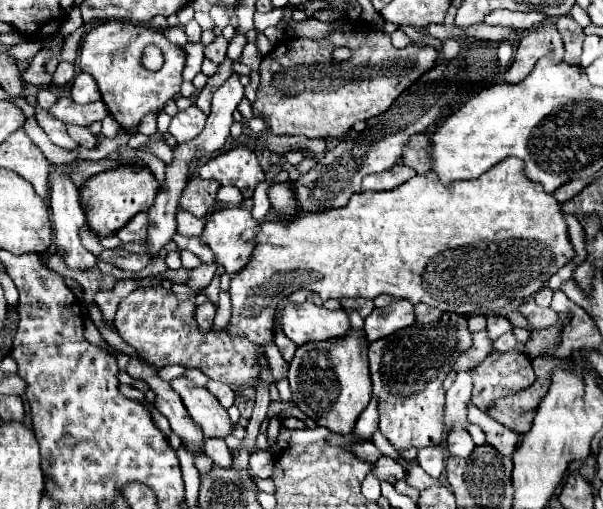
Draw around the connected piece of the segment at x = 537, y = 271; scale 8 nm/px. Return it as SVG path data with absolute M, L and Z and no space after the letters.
M506 158L506 160L498 162L496 166L492 166L490 170L486 170L484 174L480 174L478 178L456 182L450 188L442 186L440 178L434 172L428 172L428 174L422 174L422 176L414 176L408 182L404 182L402 186L392 188L392 190L358 192L342 208L332 208L332 210L326 210L326 212L302 212L292 222L262 222L260 226L252 228L252 230L246 230L242 234L242 238L246 242L254 242L254 252L250 256L250 262L238 274L232 276L232 284L230 284L232 320L230 320L230 326L228 326L228 334L250 338L258 346L264 346L264 344L272 342L272 338L274 338L274 312L278 310L280 304L284 304L284 300L292 292L302 290L302 288L310 290L310 292L316 292L322 300L328 300L328 298L356 298L356 296L376 298L378 294L390 294L394 298L406 298L412 304L424 302L430 308L438 308L438 310L448 312L448 314L490 316L490 314L496 314L496 312L504 310L508 304L512 304L516 300L532 298L538 290L542 290L548 284L552 274L556 274L568 260L574 258L574 248L568 240L568 230L566 230L566 222L562 218L562 212L560 212L560 204L554 200L552 194L546 194L542 190L542 186L538 186L536 182L530 182L522 174L522 160L518 160L518 158Z

